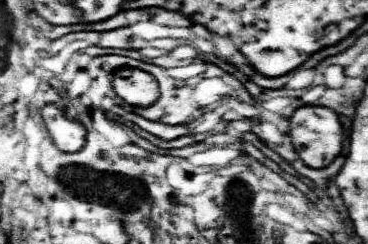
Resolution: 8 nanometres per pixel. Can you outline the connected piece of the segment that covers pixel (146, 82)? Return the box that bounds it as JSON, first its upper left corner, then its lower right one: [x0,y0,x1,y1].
[113,69,159,107]

